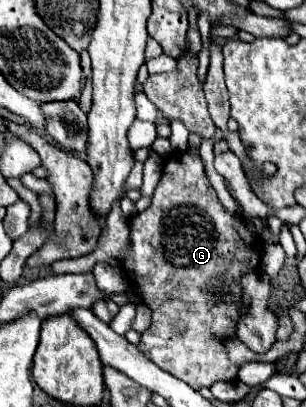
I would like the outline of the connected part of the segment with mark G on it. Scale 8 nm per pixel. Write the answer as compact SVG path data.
M174 152L166 160L160 184L152 196L152 206L136 214L130 228L132 240L128 256L124 258L124 270L140 288L144 304L152 310L152 324L138 344L140 352L158 368L184 380L194 390L210 388L218 380L236 380L238 366L228 360L226 340L236 336L236 324L242 314L240 278L258 268L262 258L262 238L250 232L242 218L228 214L220 206L200 156L190 152Z

